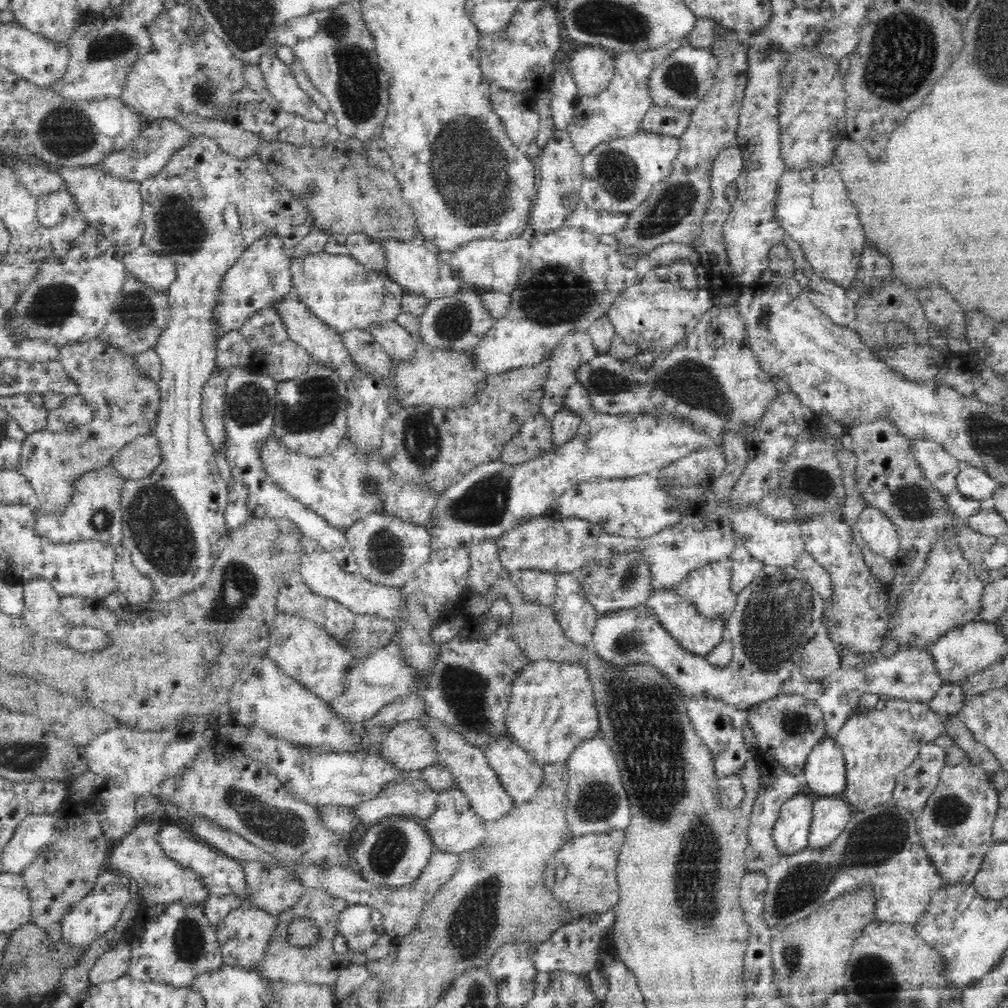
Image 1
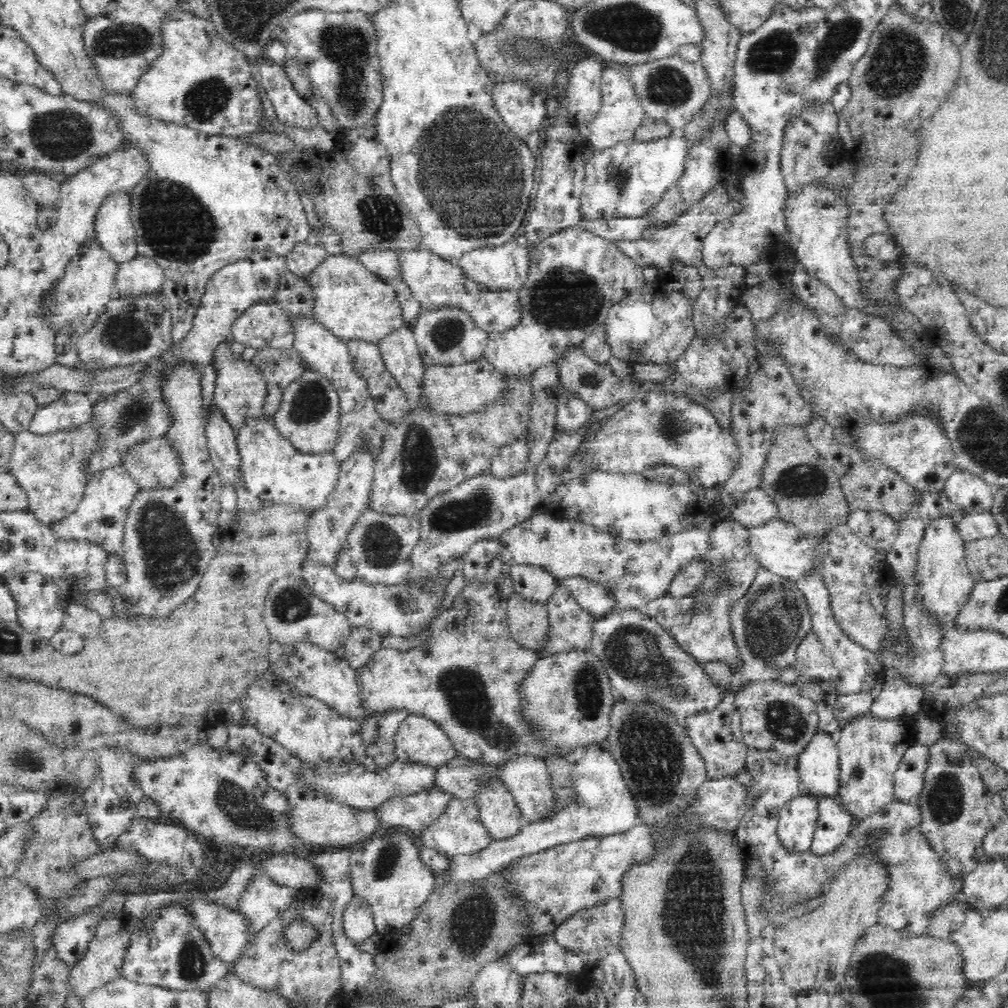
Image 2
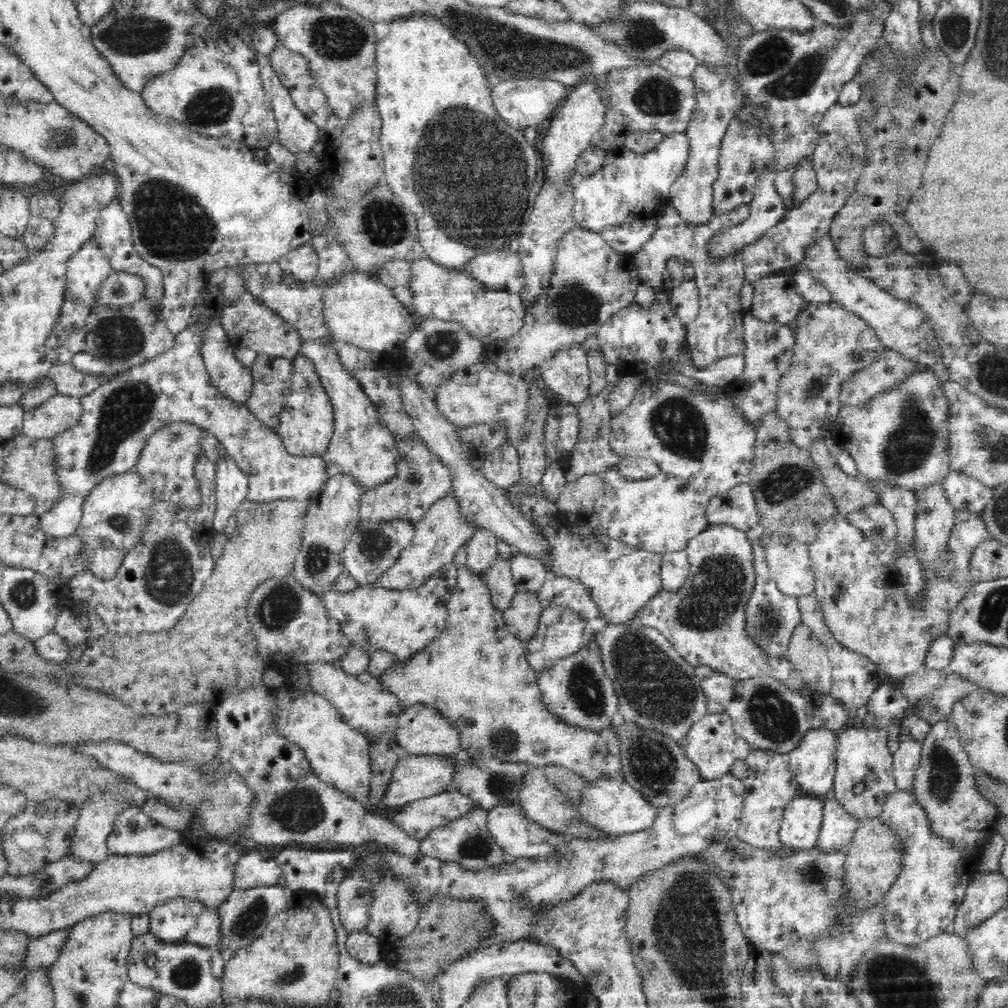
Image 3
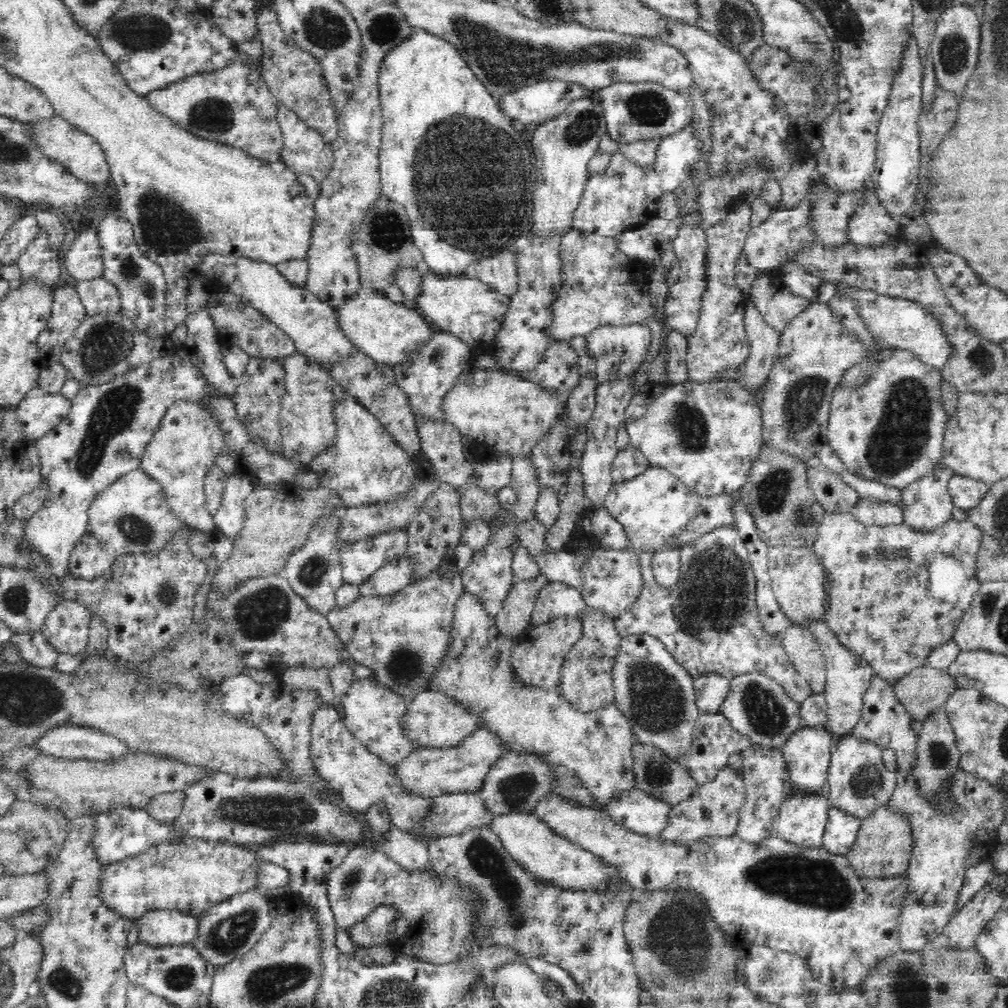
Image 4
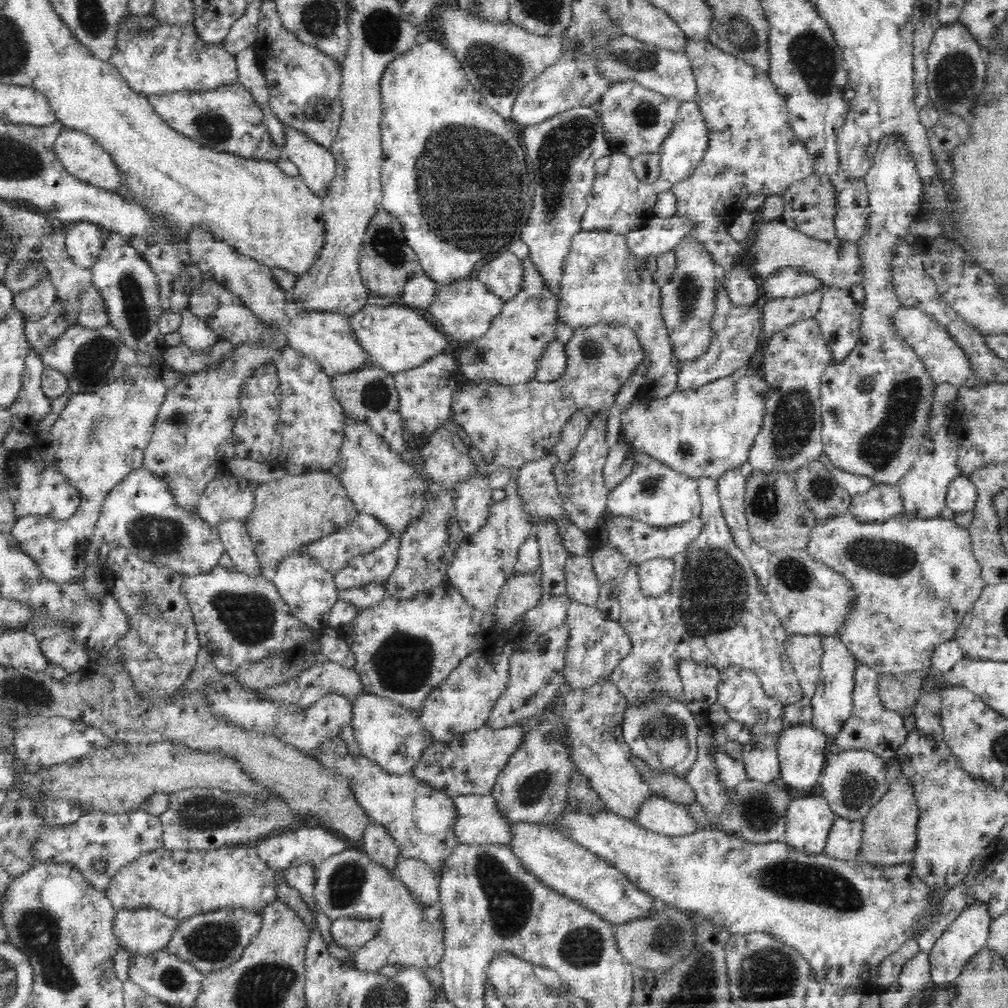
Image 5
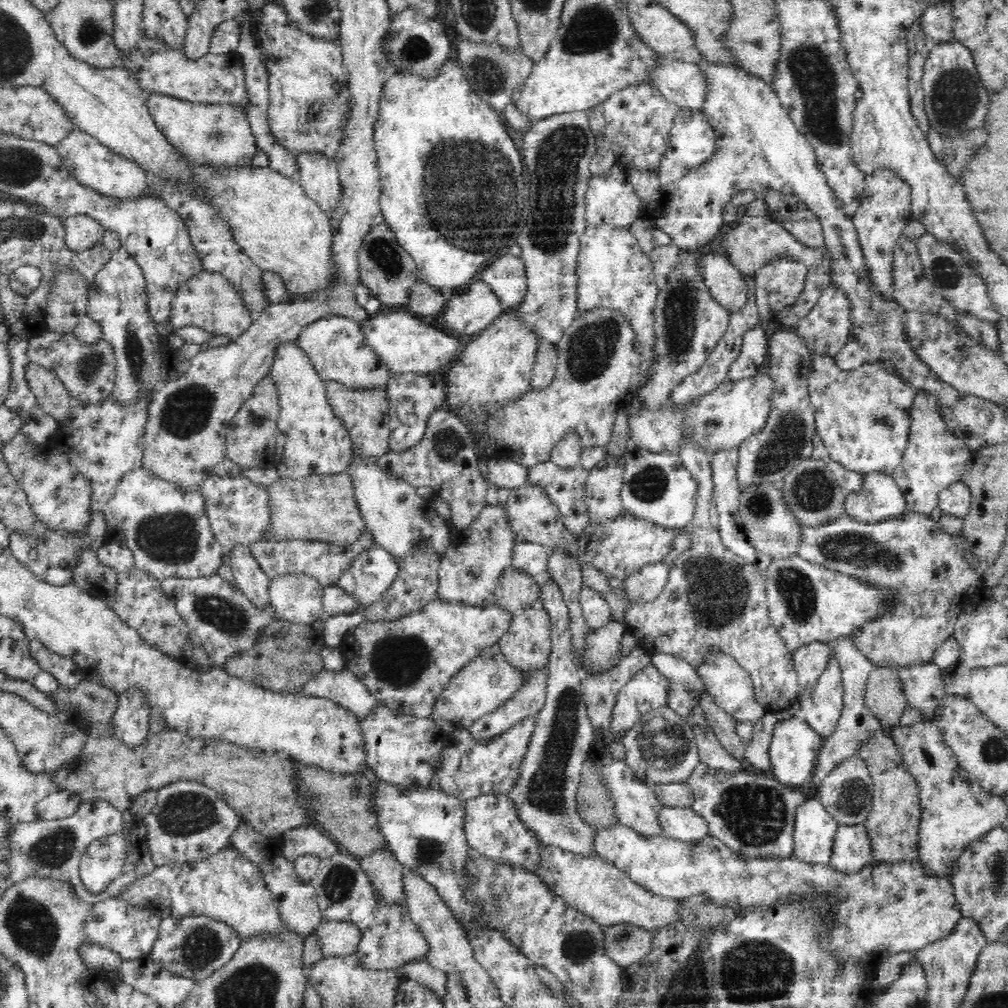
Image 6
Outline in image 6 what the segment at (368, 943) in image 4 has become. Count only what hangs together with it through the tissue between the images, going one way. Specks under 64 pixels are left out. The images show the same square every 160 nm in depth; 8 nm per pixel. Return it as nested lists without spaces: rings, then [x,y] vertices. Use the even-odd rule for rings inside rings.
[[[321,919],[315,930],[320,941],[322,957],[331,959],[355,954],[362,938],[362,929],[348,921],[329,921]]]

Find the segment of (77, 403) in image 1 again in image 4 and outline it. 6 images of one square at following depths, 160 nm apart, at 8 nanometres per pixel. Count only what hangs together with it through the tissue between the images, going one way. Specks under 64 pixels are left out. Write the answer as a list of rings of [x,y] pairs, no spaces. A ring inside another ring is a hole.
[[[34,388],[15,408],[27,440],[40,440],[54,430],[70,412],[71,401],[61,394],[50,395]]]

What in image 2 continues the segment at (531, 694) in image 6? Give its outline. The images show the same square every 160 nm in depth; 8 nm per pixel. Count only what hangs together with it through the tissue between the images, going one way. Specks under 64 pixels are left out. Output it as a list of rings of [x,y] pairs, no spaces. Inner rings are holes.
[[[558,585],[547,600],[550,619],[549,642],[537,656],[548,656],[574,649],[588,650],[594,634],[594,621],[590,611],[582,608],[570,589]]]

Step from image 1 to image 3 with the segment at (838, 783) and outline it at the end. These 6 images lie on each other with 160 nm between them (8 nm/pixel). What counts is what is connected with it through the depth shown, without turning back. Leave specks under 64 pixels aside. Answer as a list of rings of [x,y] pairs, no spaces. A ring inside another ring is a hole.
[[[816,726],[806,734],[805,740],[797,749],[789,753],[789,770],[794,774],[801,794],[831,796],[837,772],[837,736],[838,732]]]

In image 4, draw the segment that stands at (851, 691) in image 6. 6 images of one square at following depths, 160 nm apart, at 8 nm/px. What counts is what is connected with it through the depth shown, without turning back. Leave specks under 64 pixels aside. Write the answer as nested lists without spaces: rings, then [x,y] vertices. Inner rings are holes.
[[[875,674],[872,676],[870,688],[866,691],[863,701],[862,718],[851,734],[874,742],[881,750],[892,749],[897,755],[899,764],[897,774],[913,771],[917,759],[918,735],[912,731],[913,718],[898,699],[894,684]]]

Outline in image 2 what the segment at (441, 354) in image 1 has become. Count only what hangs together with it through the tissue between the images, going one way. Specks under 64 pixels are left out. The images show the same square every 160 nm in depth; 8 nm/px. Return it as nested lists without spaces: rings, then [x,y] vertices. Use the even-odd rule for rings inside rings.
[[[482,356],[480,359],[467,363],[442,365],[431,363],[423,370],[422,401],[428,409],[442,414],[465,415],[482,410],[488,403],[497,399],[504,390],[504,375],[496,372],[494,367]]]

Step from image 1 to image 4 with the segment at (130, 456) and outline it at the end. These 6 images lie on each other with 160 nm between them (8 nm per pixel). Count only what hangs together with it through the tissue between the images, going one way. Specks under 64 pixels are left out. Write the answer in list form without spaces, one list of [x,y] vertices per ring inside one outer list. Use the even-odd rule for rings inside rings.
[[[178,401],[170,406],[168,412],[164,414],[160,426],[153,433],[153,437],[142,455],[141,467],[154,482],[162,487],[166,504],[186,526],[195,528],[202,533],[216,534],[218,529],[213,514],[210,514],[210,511],[205,507],[205,476],[210,466],[216,464],[218,454],[224,454],[224,452],[226,452],[224,437],[218,428],[218,422],[211,417],[209,410],[205,406],[198,406],[192,402]]]

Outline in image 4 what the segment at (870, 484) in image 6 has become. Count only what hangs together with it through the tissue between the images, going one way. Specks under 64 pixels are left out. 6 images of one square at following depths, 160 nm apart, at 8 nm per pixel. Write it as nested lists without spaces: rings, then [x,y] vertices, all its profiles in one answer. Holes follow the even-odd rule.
[[[864,498],[856,505],[853,515],[857,522],[866,527],[886,527],[905,523],[903,509],[896,504]]]

